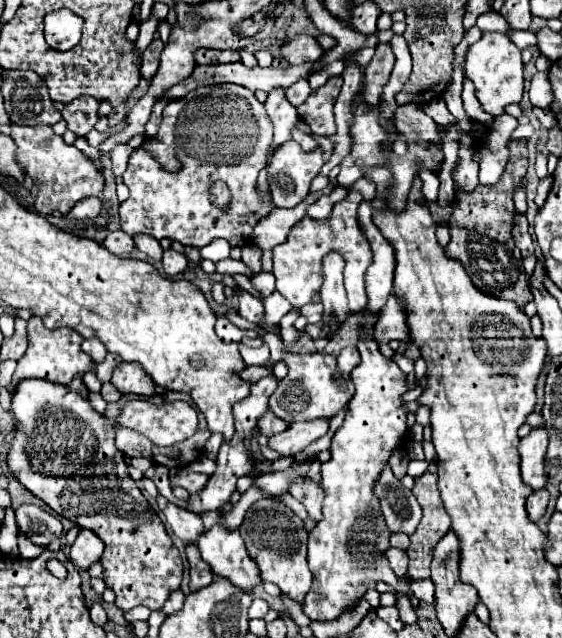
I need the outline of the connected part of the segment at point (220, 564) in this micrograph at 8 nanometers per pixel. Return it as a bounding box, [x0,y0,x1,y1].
[198,502,260,592]

